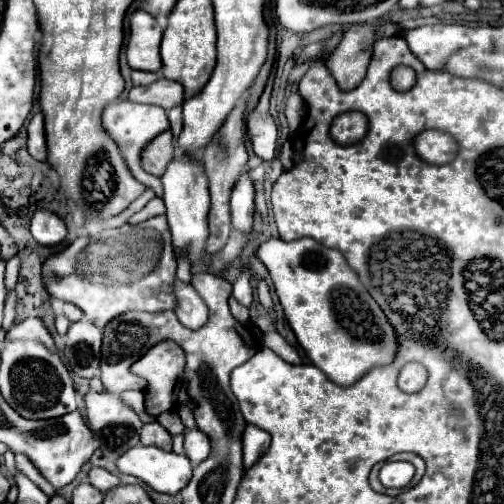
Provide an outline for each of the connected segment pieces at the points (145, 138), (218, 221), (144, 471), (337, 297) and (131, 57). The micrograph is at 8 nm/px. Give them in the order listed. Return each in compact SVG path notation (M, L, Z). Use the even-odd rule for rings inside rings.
M117 100L117 102L111 102L105 110L103 110L103 116L101 116L101 124L103 128L107 130L107 134L117 142L119 150L121 150L121 156L125 158L125 164L129 166L129 172L139 178L143 182L143 186L151 188L155 192L155 196L161 198L163 190L161 190L161 180L157 176L151 176L147 174L143 168L141 168L141 152L143 152L143 146L149 144L155 136L159 136L165 128L169 128L169 120L167 120L167 114L163 108L159 106L147 106L147 104L133 104L129 100Z
M247 94L241 98L241 102L235 106L235 110L229 114L229 118L225 120L223 128L217 132L217 136L211 140L211 144L203 150L203 164L205 164L205 174L209 180L209 192L211 192L211 212L209 212L209 240L207 240L207 252L215 254L219 252L231 230L231 210L229 210L229 196L231 196L231 188L235 186L237 176L245 170L247 164L247 150L245 150L245 142L243 142L243 110L245 110L245 100Z
M135 446L117 460L123 474L137 476L147 486L163 494L177 494L191 480L191 462L187 456L165 452L157 446Z
M269 238L255 250L255 256L265 264L275 284L275 292L297 342L329 380L349 386L373 366L389 362L391 354L395 358L397 338L391 324L339 250L327 248L313 238L293 242Z
M135 10L129 18L129 40L127 40L127 62L133 70L161 72L161 44L163 30L157 20L145 10Z

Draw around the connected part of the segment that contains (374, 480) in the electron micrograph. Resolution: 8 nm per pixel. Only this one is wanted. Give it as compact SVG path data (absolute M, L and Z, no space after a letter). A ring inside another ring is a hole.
M375 464L373 470L371 470L371 474L369 474L369 484L371 484L371 488L373 488L375 492L385 492L385 494L391 494L391 496L399 494L401 490L389 490L389 488L383 488L383 486L381 486L381 482L379 482L379 478L377 478L379 468L381 468L381 464Z

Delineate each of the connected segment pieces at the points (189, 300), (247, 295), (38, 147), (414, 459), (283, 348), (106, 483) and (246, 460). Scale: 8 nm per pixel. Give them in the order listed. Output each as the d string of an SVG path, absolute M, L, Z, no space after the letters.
M177 280L175 296L177 296L175 314L181 320L181 324L187 326L189 330L199 330L201 326L205 326L209 310L205 306L205 302L201 300L201 296L197 296L193 286L183 284L183 282Z
M243 270L237 278L237 282L233 284L233 298L241 306L251 306L251 284L249 284L249 272L247 270Z
M37 112L31 122L29 122L29 154L35 160L45 162L47 160L47 140L45 140L45 122L43 122L43 114Z
M395 454L395 456L393 456L393 460L405 460L405 462L411 462L411 464L417 468L415 478L411 480L411 484L409 484L409 486L415 486L415 484L421 480L421 476L425 474L425 462L423 462L419 456L415 456L415 454Z
M265 332L263 334L263 346L271 348L279 358L283 358L289 364L301 364L301 358L297 354L297 350L285 342L285 338L281 338L277 332Z
M91 468L89 470L89 484L95 486L97 490L101 490L101 492L107 492L107 490L119 486L121 482L119 482L119 478L115 474L107 472L105 468Z
M247 424L243 432L243 468L249 470L267 448L269 448L269 432L253 424Z

